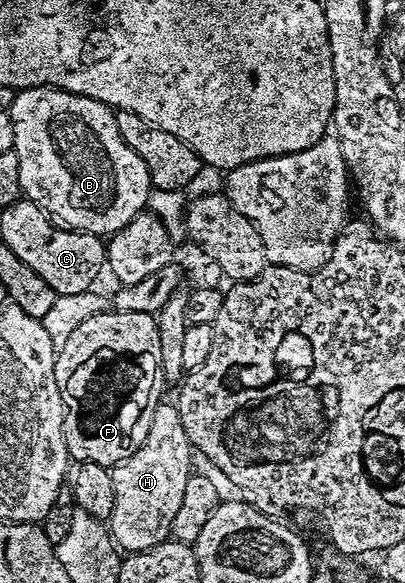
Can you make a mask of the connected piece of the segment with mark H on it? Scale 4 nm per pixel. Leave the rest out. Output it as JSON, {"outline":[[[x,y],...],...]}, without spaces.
{"outline":[[[161,401],[152,413],[146,440],[129,458],[111,467],[114,480],[114,512],[110,533],[121,551],[149,550],[171,535],[174,512],[182,504],[186,480],[194,472],[194,447],[182,428],[182,416],[171,401]]]}

